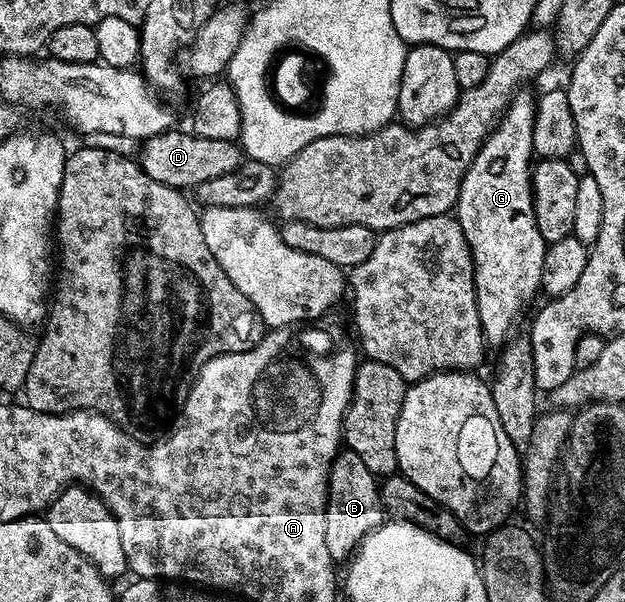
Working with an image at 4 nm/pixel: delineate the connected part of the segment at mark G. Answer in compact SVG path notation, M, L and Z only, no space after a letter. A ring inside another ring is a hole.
M519 91L514 94L510 101L510 106L506 112L501 114L497 125L491 129L490 134L486 136L486 141L478 149L478 154L472 159L472 163L468 167L468 171L462 180L462 186L458 192L458 203L456 206L456 219L460 223L460 227L464 231L464 239L470 248L470 254L474 260L474 286L476 287L476 311L480 315L480 327L482 334L486 336L487 346L501 346L515 332L514 324L518 321L518 316L525 311L530 305L530 300L542 289L542 272L544 271L544 255L546 254L547 241L540 235L540 227L536 227L536 215L534 214L534 192L530 186L530 174L532 172L532 162L535 160L534 143L532 141L532 127L536 119L535 94L526 93L527 91Z

